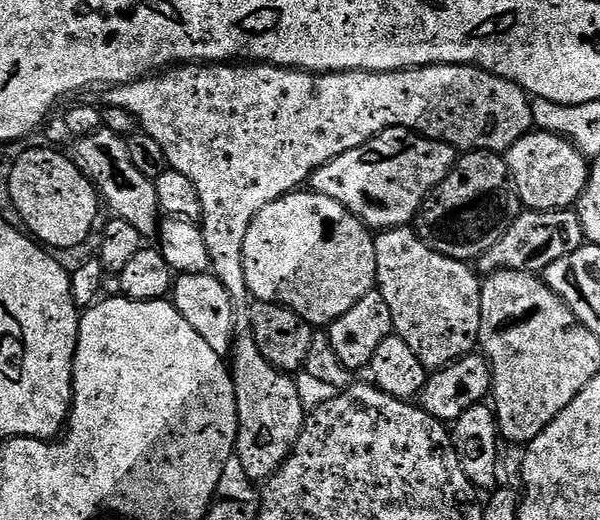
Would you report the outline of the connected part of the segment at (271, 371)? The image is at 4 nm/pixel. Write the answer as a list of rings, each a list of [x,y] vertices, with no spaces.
[[[194,62],[188,66],[173,66],[160,74],[150,74],[142,79],[133,80],[129,84],[118,84],[110,87],[105,96],[104,103],[115,107],[125,108],[134,116],[140,131],[146,132],[155,142],[159,142],[159,150],[163,150],[165,163],[172,171],[185,175],[195,185],[199,192],[201,203],[201,219],[199,227],[203,234],[203,242],[207,242],[207,254],[211,254],[211,271],[214,276],[223,282],[223,290],[231,296],[233,309],[235,310],[235,330],[233,331],[233,351],[231,353],[231,371],[233,373],[233,385],[235,386],[235,402],[237,403],[237,447],[235,455],[243,464],[247,472],[247,478],[253,482],[269,480],[283,466],[286,458],[293,452],[295,442],[305,425],[307,409],[299,398],[295,379],[288,372],[280,372],[259,350],[259,346],[253,337],[253,331],[249,325],[249,306],[251,297],[247,278],[243,274],[243,242],[247,238],[247,230],[251,222],[271,202],[275,202],[281,196],[289,192],[296,192],[302,187],[301,184],[310,179],[319,166],[339,158],[347,150],[355,150],[355,146],[363,146],[372,136],[378,136],[385,128],[408,128],[414,134],[428,136],[430,140],[442,140],[452,144],[458,150],[480,150],[482,152],[506,153],[509,147],[519,138],[523,138],[534,127],[533,105],[530,97],[515,82],[505,80],[501,76],[493,76],[487,70],[476,68],[473,64],[432,64],[422,68],[404,68],[402,72],[307,72],[299,68],[285,68],[278,64],[266,64],[264,62]]]

